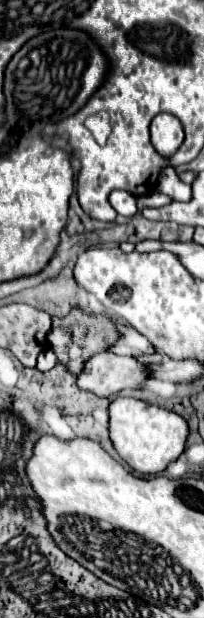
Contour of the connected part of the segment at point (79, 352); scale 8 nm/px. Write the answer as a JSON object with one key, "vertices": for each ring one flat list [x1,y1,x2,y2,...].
{"vertices":[[72,308,64,318,52,318,52,330,48,334,48,344,54,350,58,362,62,362,74,376,80,374,84,362,114,344,120,336,118,324,108,314,86,314,82,308]]}

